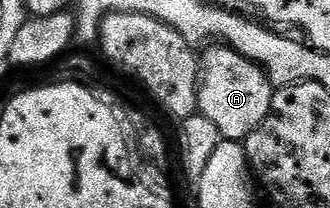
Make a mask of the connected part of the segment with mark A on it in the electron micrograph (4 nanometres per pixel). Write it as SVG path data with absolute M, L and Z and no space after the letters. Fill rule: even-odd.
M208 45L203 51L198 59L200 82L196 88L199 114L210 117L210 121L218 125L221 140L243 141L270 113L274 94L272 82L264 68L233 47Z

